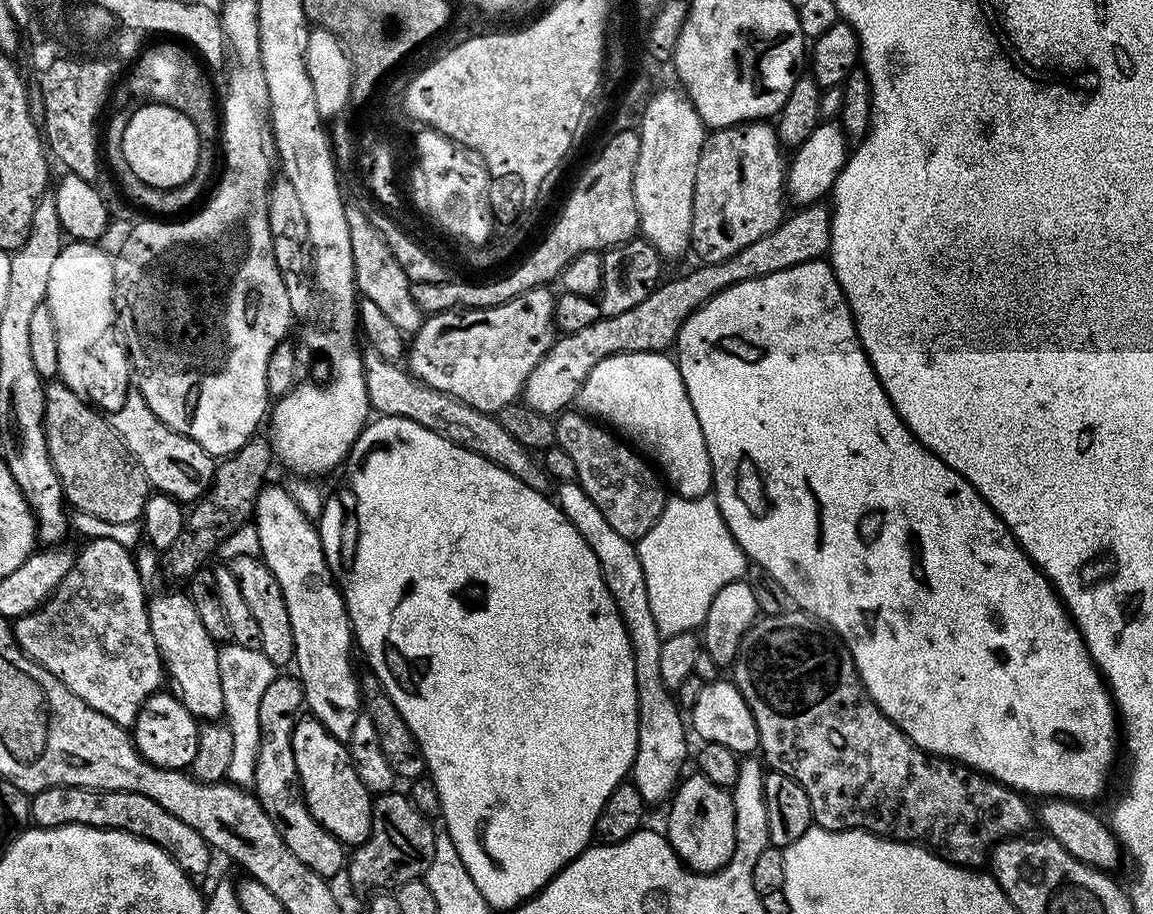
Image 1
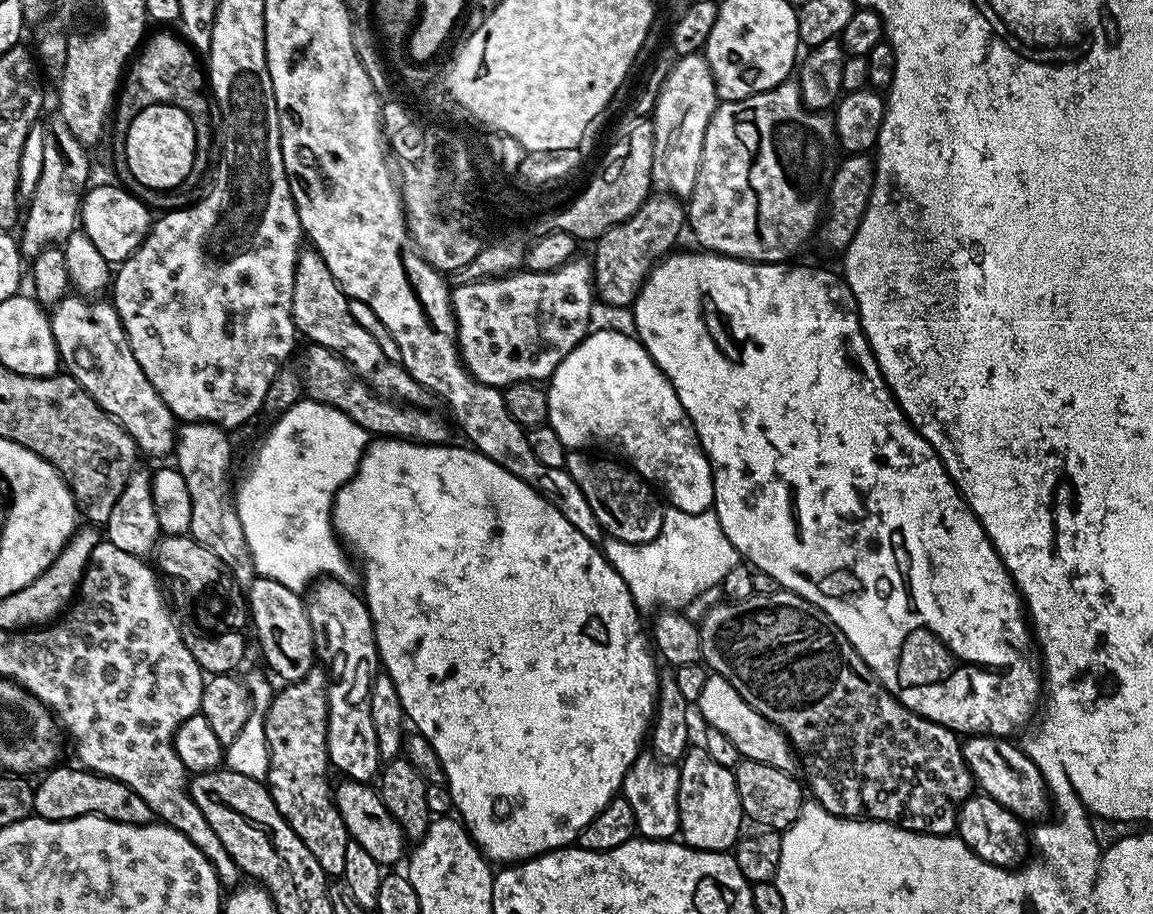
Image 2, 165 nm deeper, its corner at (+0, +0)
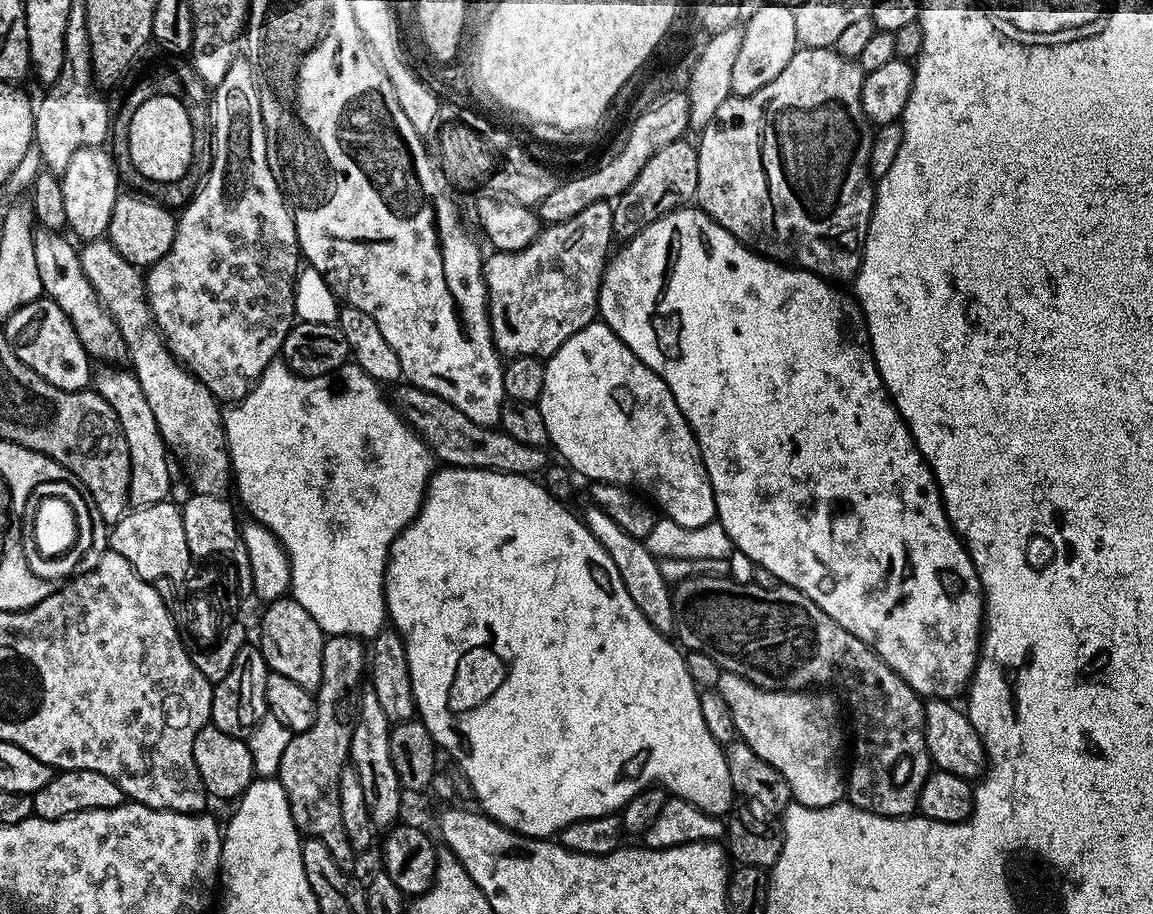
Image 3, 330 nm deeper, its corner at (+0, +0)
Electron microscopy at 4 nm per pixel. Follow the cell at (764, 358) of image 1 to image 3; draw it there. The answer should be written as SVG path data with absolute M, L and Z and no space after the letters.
M699 206L675 208L670 214L666 214L654 222L650 222L650 226L646 226L640 233L627 241L623 247L624 249L617 256L615 253L609 259L608 263L604 265L604 276L600 279L599 319L603 323L608 324L610 330L614 330L618 334L620 341L644 365L650 370L654 370L654 374L658 374L662 378L662 382L666 382L670 394L674 394L674 402L678 402L678 410L682 410L682 414L688 419L688 425L692 428L692 433L696 435L696 441L702 454L702 462L706 466L706 474L710 478L712 489L714 490L716 520L724 527L726 534L731 538L735 551L749 556L763 571L765 568L776 579L773 581L799 590L803 596L813 600L822 611L830 614L830 618L834 618L834 622L838 622L838 626L842 626L846 630L853 632L862 642L871 644L872 648L886 662L886 666L890 666L890 670L894 670L903 678L916 691L917 696L921 698L952 698L955 692L963 693L968 685L971 684L973 674L976 673L976 662L982 647L984 593L980 586L980 575L976 573L976 567L970 558L967 548L964 546L963 540L957 536L956 531L952 528L952 523L949 522L948 516L944 513L944 499L940 497L940 488L936 484L936 479L931 468L924 461L924 456L918 450L918 446L910 434L908 425L900 417L899 410L892 405L892 399L888 396L886 386L878 374L876 363L872 357L872 342L868 339L868 328L864 324L864 314L860 311L860 305L856 303L855 299L849 293L847 296L840 289L843 287L825 280L824 277L816 276L814 273L808 272L805 268L798 268L789 266L783 262L769 260L768 257L761 256L759 251L741 244L739 240L734 238L734 234L730 234L722 226L718 226L718 222L710 219Z

